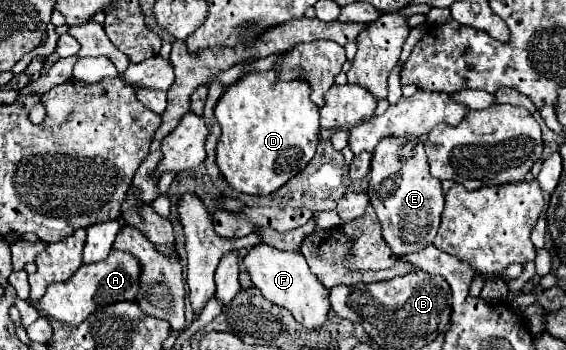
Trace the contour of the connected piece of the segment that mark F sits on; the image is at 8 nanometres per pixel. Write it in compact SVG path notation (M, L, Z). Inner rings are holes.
M259 243L249 251L249 255L243 261L251 275L253 285L263 293L265 299L289 309L291 315L295 317L295 321L299 321L307 331L319 331L325 325L327 313L331 309L329 289L325 289L323 283L311 273L311 269L301 253L277 251L277 249L271 249L269 245Z

